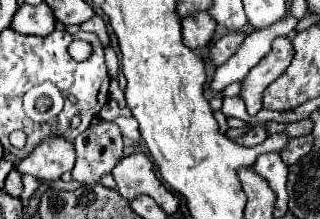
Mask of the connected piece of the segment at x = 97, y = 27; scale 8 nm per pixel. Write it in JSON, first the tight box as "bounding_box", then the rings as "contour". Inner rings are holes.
{"bounding_box":[80,16,110,46],"contour":[[[92,16],[90,20],[82,22],[82,24],[80,24],[80,30],[84,30],[84,32],[94,32],[94,34],[100,38],[100,42],[102,42],[104,46],[110,44],[108,32],[106,32],[106,24],[104,24],[104,20],[102,20],[100,16]]]}

